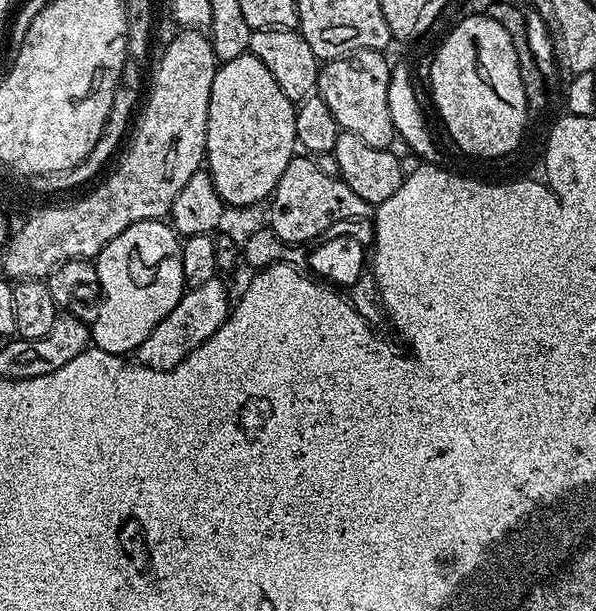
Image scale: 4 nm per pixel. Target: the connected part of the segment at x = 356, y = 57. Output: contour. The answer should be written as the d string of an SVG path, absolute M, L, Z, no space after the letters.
M354 52L338 60L329 60L320 69L318 94L330 106L336 123L345 132L358 134L366 146L391 149L397 139L394 122L391 121L387 91L390 90L392 68L384 61L385 53Z

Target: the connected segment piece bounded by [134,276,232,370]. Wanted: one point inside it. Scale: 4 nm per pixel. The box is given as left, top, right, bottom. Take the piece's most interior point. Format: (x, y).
(200, 313)

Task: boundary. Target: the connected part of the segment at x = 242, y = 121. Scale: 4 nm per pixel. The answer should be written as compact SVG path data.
M250 54L225 60L214 74L214 86L210 86L210 106L208 107L208 129L206 130L206 170L212 176L214 190L218 190L225 205L248 208L259 200L267 201L282 178L282 170L297 155L296 108L292 101L282 94L274 74Z

